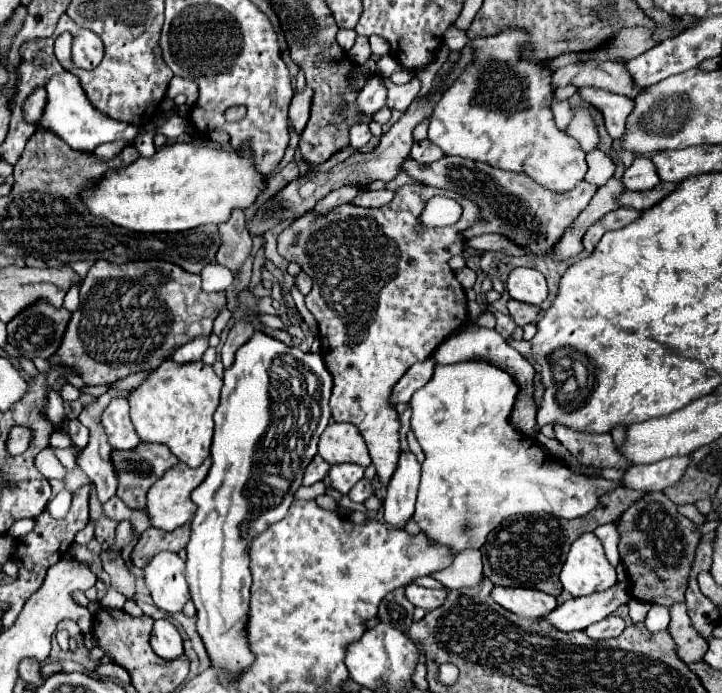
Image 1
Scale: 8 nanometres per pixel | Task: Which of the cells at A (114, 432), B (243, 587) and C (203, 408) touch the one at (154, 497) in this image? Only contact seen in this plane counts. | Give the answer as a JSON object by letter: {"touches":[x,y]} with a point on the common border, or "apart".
{"A":"apart","B":{"touches":[196,488]},"C":{"touches":[194,466]}}

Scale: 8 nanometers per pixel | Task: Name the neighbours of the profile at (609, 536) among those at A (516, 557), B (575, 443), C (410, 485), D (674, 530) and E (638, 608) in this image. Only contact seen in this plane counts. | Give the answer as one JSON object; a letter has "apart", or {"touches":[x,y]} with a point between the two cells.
{"A":{"touches":[602,524]},"B":"apart","C":"apart","D":{"touches":[618,542]},"E":"apart"}

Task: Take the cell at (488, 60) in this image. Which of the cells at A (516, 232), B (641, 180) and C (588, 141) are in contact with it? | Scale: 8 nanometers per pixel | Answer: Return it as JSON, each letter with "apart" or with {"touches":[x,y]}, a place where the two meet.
{"A":{"touches":[516,171]},"B":"apart","C":{"touches":[575,141]}}

